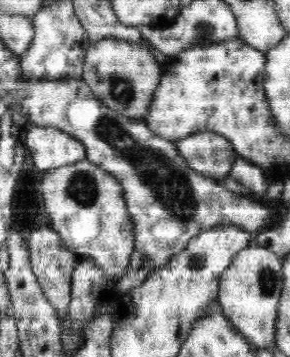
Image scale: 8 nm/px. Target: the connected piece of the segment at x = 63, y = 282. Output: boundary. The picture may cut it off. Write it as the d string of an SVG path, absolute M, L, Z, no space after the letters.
M47 227L33 229L28 239L30 263L37 283L41 286L46 300L56 310L56 314L65 317L70 305L71 280L73 271L78 265L78 257L74 252L65 249L59 235L53 229Z

